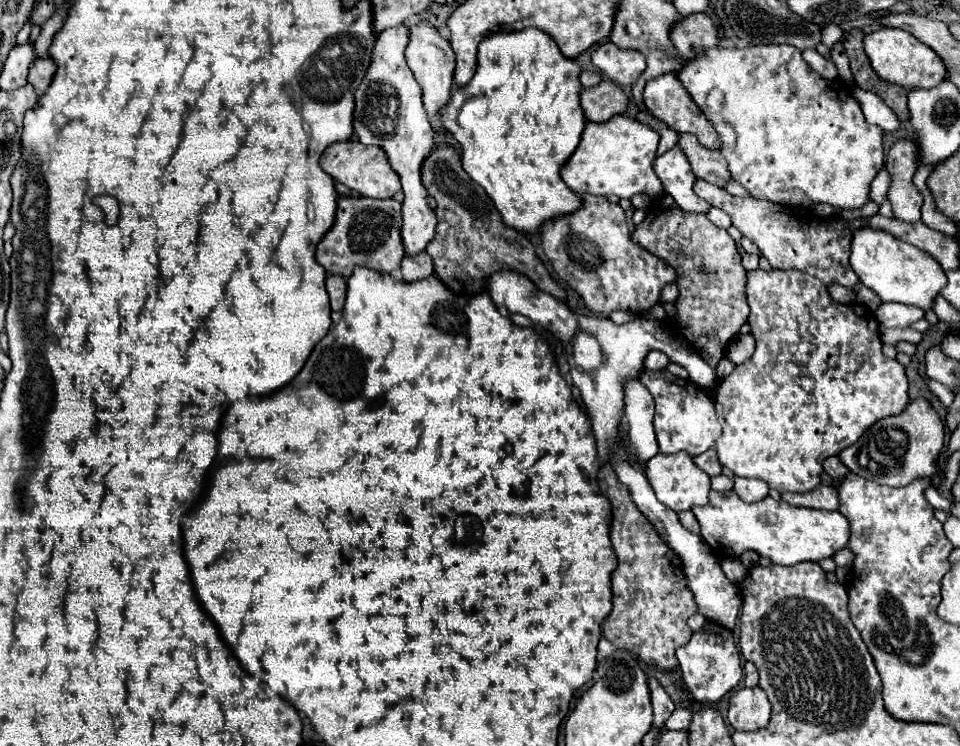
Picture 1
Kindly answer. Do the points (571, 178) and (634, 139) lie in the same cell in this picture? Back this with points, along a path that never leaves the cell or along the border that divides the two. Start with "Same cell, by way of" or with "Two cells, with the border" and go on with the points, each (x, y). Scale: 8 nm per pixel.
Same cell, by way of (577, 170), (593, 161), (615, 150)

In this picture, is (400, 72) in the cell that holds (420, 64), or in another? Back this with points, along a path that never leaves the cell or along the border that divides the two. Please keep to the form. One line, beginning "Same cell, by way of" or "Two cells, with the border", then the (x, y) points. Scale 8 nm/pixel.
Two cells, with the border (408, 23), (409, 43), (405, 50), (406, 61), (416, 81), (422, 88), (424, 109), (428, 114), (428, 119), (434, 132)

